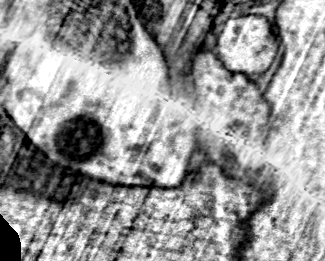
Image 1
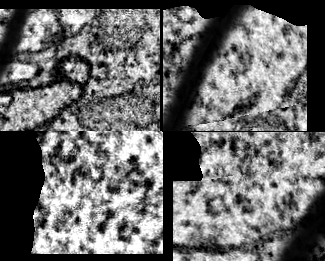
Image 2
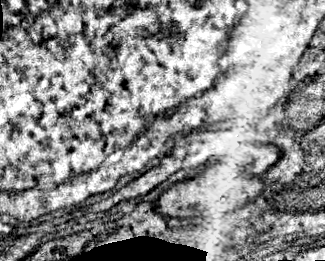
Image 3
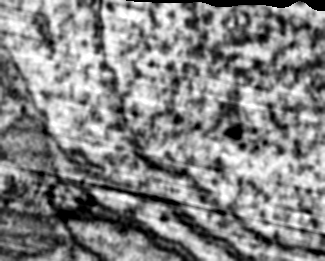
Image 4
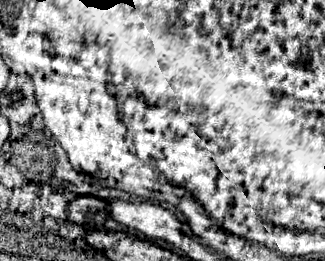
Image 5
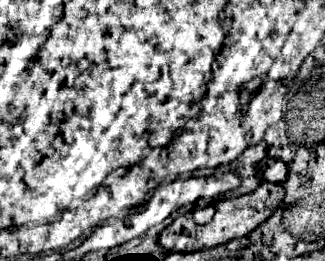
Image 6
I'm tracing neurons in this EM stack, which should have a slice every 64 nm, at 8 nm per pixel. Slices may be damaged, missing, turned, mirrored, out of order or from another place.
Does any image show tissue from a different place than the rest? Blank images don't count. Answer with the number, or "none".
1

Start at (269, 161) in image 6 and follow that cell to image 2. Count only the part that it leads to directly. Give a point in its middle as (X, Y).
(73, 68)

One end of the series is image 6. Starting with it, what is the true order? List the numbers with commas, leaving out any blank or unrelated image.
6, 2, 4, 3, 5

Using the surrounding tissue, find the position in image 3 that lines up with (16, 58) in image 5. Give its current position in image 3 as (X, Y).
(324, 14)

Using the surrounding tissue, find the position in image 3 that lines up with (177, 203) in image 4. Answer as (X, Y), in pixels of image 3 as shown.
(169, 137)

